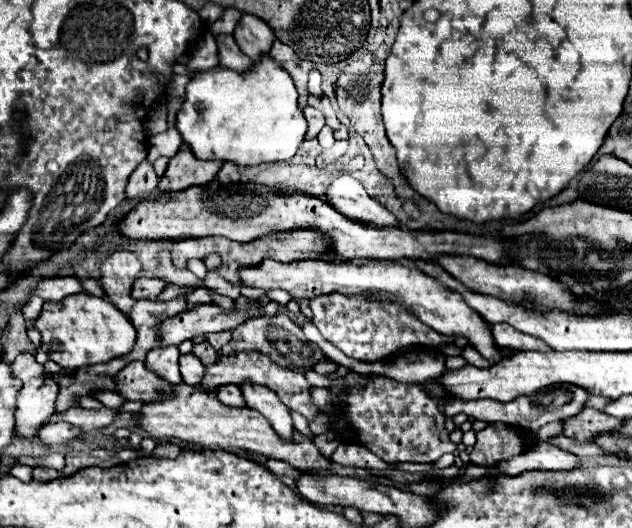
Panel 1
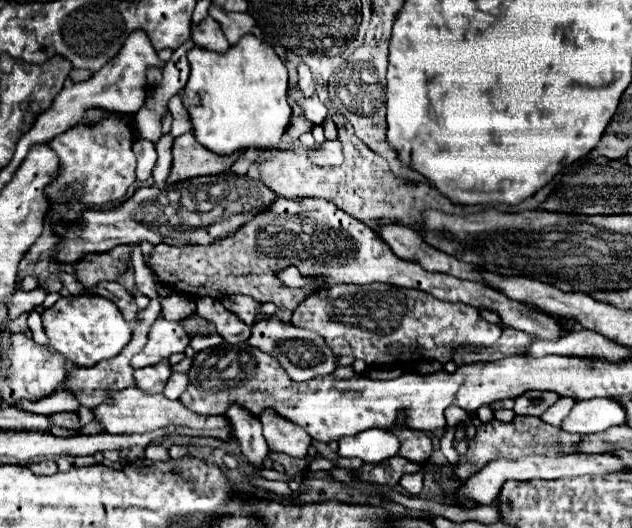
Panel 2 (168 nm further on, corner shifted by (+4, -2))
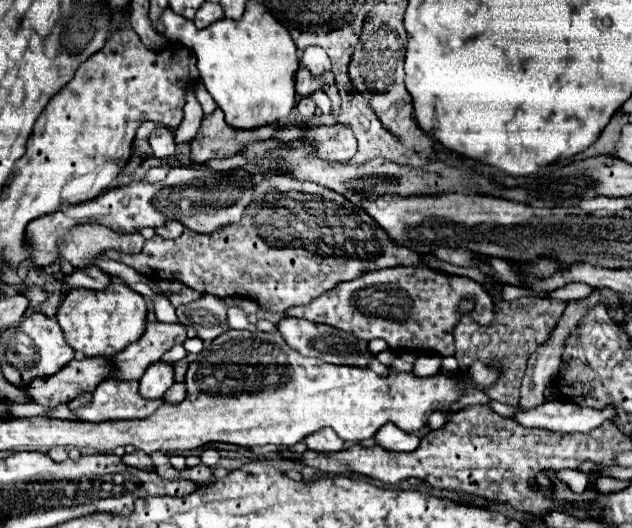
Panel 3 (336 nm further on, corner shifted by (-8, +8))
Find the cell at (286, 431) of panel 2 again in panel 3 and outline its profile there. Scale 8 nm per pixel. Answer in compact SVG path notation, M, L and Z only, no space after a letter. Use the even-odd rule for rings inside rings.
M332 428L318 430L316 434L308 436L304 442L310 450L316 450L316 452L338 452L344 448L344 440Z

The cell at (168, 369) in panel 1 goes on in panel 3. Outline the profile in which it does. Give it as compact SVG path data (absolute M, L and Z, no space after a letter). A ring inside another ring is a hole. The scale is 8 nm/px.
M154 362L140 378L140 396L148 400L162 398L164 392L174 384L174 368L164 362Z

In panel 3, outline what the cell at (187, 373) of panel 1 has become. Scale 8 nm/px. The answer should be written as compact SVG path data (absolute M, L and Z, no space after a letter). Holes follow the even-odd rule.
M174 384L174 386L168 390L168 394L164 394L164 402L168 402L168 404L178 404L178 402L184 400L184 396L186 396L186 386L184 386L184 384Z

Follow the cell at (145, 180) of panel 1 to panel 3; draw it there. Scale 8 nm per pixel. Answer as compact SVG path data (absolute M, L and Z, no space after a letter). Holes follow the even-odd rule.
M156 128L150 134L150 146L154 150L154 156L164 158L164 156L172 156L176 150L176 142L174 142L174 132L168 128Z

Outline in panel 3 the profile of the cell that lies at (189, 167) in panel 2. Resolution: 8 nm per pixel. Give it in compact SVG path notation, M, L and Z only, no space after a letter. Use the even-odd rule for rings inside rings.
M218 108L212 114L204 116L198 136L190 142L192 146L192 160L206 162L212 156L216 158L230 158L244 148L244 144L254 140L268 140L272 138L278 124L268 124L252 130L236 130L226 124L224 112Z

